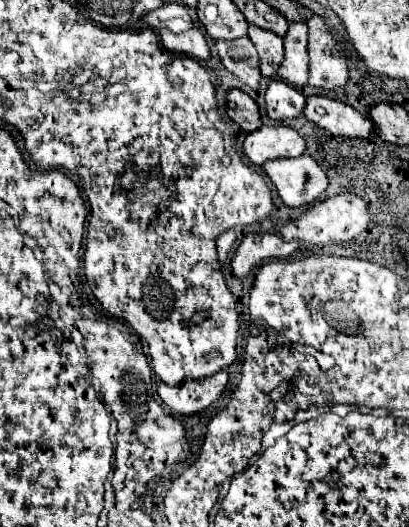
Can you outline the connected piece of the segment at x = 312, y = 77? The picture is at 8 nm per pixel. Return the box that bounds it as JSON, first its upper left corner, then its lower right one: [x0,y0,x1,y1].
[307,16,349,88]

